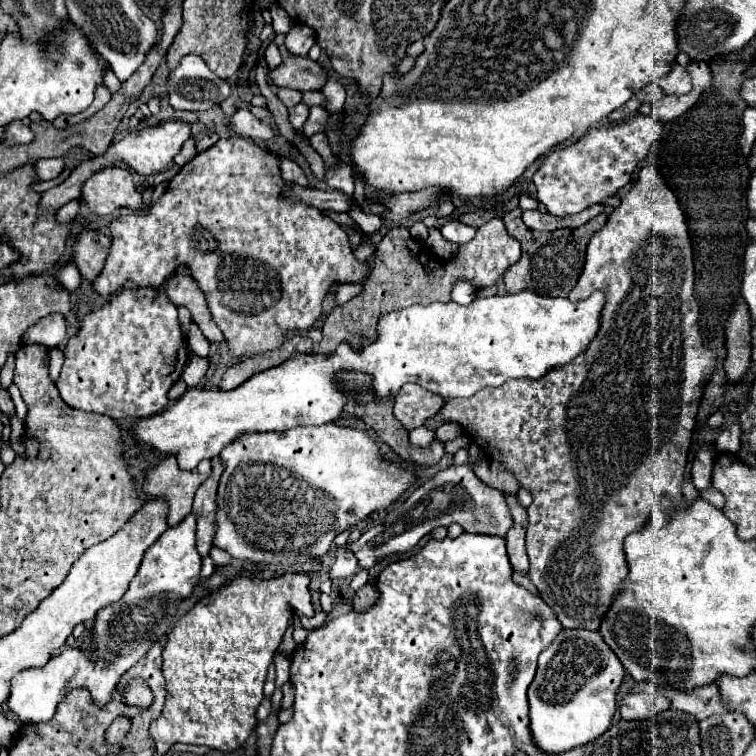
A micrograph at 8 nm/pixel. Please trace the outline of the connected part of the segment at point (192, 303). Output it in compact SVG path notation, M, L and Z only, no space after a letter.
M172 274L166 280L166 292L176 306L186 306L192 312L192 320L200 326L200 330L210 342L224 340L222 332L212 320L212 314L206 304L206 296L202 294L202 290L198 290L198 284L190 274Z

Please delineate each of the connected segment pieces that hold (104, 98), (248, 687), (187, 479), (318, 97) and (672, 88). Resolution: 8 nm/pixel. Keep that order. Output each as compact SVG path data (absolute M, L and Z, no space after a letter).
M102 84L102 86L96 90L94 102L92 102L92 104L88 106L88 110L84 112L84 114L86 114L86 118L90 118L92 114L96 114L96 112L98 112L98 110L100 110L100 108L102 108L102 106L108 102L108 100L110 100L110 90L108 90L108 88Z
M286 572L270 580L252 580L244 576L234 578L234 582L226 582L218 594L208 594L196 602L194 608L178 620L178 624L168 634L168 642L162 654L162 672L168 692L166 704L162 714L150 724L150 736L160 754L164 754L174 742L204 744L224 752L232 752L246 742L256 726L256 708L264 698L262 688L268 666L294 614L306 614L308 618L314 616L308 574Z
M172 454L148 472L142 490L150 498L168 500L168 504L170 504L168 524L174 526L190 514L194 494L196 494L198 486L210 476L210 470L212 470L210 460L202 462L194 470L182 470L176 462L176 456Z
M320 91L303 92L301 102L306 104L308 107L322 106L324 109L326 109L325 98Z
M680 64L672 66L670 76L656 80L656 84L658 84L666 94L674 94L674 96L682 96L682 94L688 94L688 92L692 90L690 74L686 74L686 68L682 68Z

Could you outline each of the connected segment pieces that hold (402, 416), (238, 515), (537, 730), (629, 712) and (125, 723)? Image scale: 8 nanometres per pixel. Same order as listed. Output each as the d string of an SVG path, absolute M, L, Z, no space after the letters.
M406 384L396 396L394 416L406 430L414 430L422 426L430 416L434 416L442 408L442 404L442 396L430 394L430 390L424 390L418 384Z
M328 422L322 426L300 426L288 432L244 434L220 452L224 472L218 484L218 518L214 546L236 560L252 564L310 564L310 558L324 558L336 534L364 520L378 508L386 508L414 482L412 472L384 462L378 446L362 430Z
M562 630L554 642L540 654L536 676L528 688L528 704L530 704L530 732L532 742L544 754L564 754L566 750L574 750L602 736L616 712L616 692L624 680L624 666L606 646L598 632L588 630Z
M656 690L628 692L620 702L620 714L624 720L652 718L670 708L670 700Z
M118 716L110 728L106 730L106 742L114 744L114 742L122 742L122 738L126 736L126 730L130 728L130 718L128 716Z

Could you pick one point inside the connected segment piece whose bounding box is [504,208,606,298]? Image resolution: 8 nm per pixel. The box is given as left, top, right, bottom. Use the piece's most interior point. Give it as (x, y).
(551, 262)

